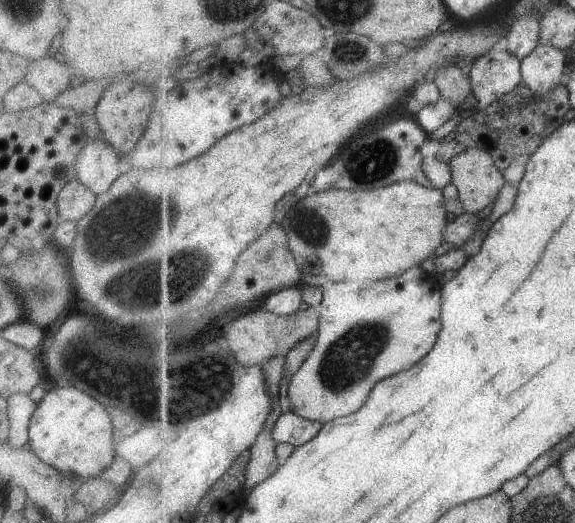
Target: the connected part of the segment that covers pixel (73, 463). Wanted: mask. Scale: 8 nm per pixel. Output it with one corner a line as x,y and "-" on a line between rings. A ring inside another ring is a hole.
49,385
46,395
36,404
36,409
31,415
28,424
28,441
26,447
48,467
62,472
63,474
74,474
81,480
87,480
98,476
113,463
116,457
111,439
111,419
105,409
89,399
87,395
72,386

